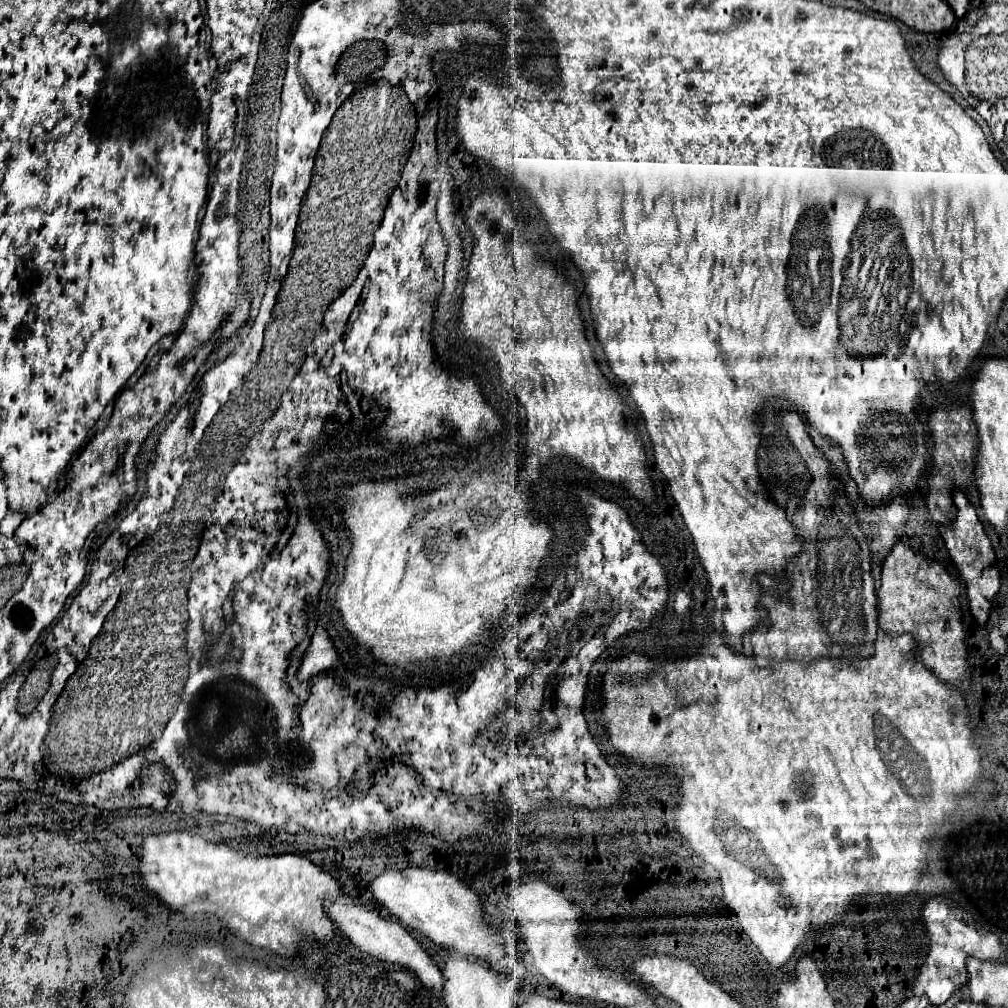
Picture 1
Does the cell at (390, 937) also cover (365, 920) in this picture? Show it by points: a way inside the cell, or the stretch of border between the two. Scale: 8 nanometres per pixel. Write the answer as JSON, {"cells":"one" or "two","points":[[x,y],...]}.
{"cells":"one","points":[[383,935]]}

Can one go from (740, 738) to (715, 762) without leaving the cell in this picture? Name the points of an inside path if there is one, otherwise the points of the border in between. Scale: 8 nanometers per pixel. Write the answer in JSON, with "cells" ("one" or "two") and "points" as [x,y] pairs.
{"cells":"one","points":[[725,756]]}

